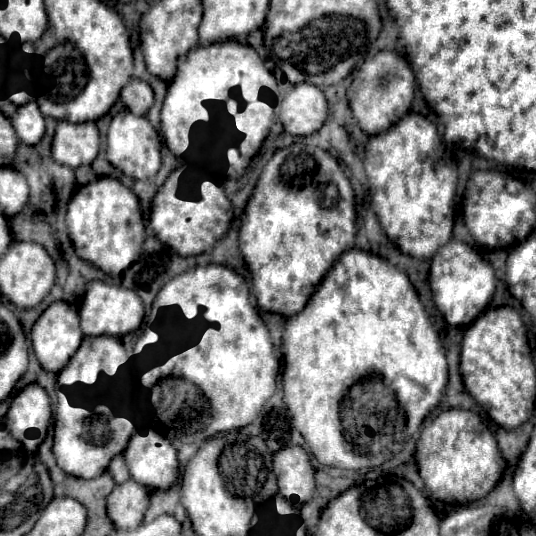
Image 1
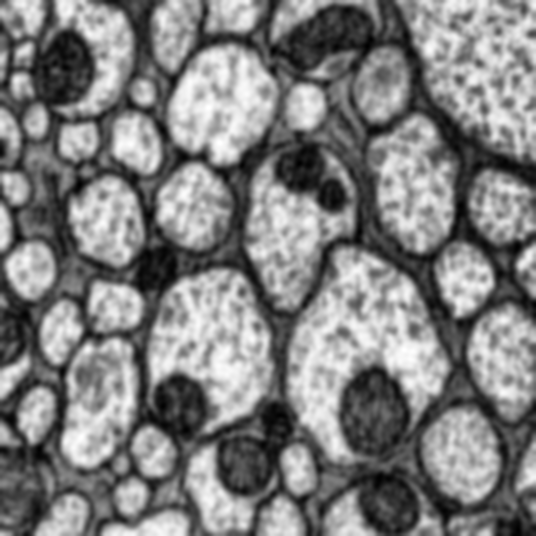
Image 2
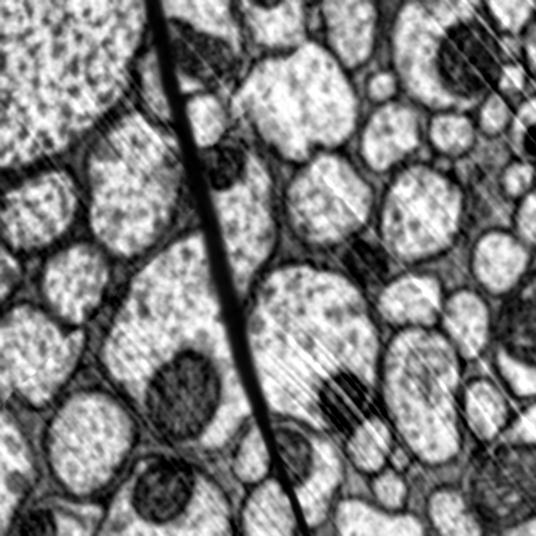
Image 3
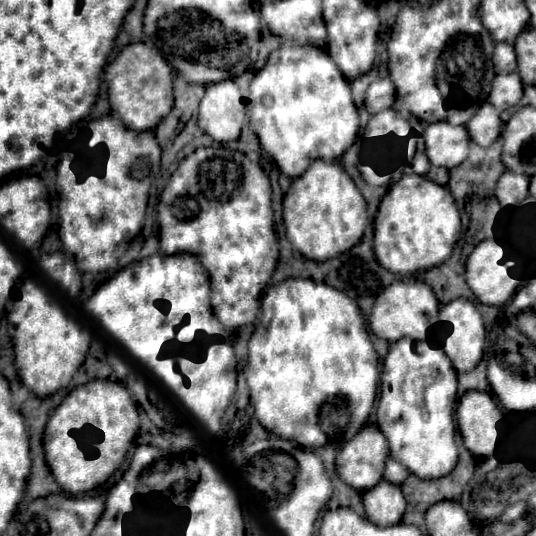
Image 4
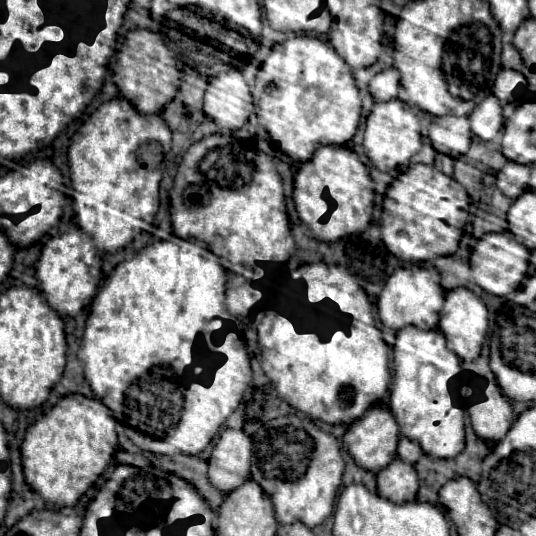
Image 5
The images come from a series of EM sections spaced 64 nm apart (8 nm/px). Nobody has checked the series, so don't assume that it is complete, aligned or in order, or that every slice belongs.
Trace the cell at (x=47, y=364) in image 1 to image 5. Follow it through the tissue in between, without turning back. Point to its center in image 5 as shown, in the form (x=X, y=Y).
(x=464, y=320)

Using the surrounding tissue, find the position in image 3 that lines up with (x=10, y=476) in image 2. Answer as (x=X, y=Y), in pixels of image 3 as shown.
(x=509, y=474)

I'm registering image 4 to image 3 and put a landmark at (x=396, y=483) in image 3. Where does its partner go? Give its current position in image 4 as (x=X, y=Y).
(x=393, y=501)

